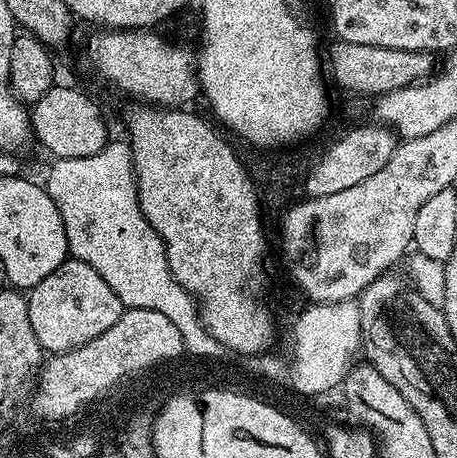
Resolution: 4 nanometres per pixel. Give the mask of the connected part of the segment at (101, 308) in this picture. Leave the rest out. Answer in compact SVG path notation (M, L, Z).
M69 257L45 281L30 288L27 295L29 305L29 325L33 325L33 334L42 345L44 352L60 355L75 347L93 341L93 337L101 337L109 325L113 325L125 310L122 301L109 289L109 284L93 265L85 265L85 261Z

